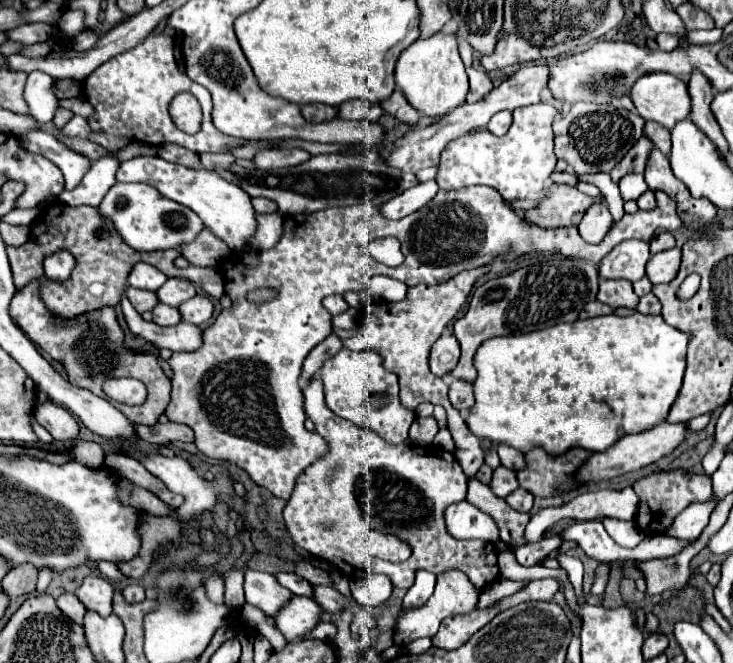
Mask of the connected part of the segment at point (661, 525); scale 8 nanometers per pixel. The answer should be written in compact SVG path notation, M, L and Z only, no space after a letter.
M682 468L670 470L670 472L656 472L646 478L640 478L634 482L634 492L640 498L638 512L636 512L636 524L644 534L660 534L666 532L668 526L674 522L674 518L692 502L710 502L712 500L712 480L706 474L690 474Z

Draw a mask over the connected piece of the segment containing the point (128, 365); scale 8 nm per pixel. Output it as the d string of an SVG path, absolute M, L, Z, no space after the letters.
M32 280L26 288L20 288L12 302L10 302L10 316L12 320L22 328L22 332L38 346L42 348L48 356L54 360L62 362L66 368L68 380L78 386L94 392L100 398L108 398L106 392L102 390L102 382L108 378L136 378L144 382L148 390L148 398L140 406L120 406L120 402L114 402L114 406L130 420L136 424L148 424L154 426L158 422L158 416L164 412L164 408L170 402L170 378L162 370L158 358L154 354L146 352L134 352L126 346L124 330L120 328L116 320L114 308L100 308L92 310L88 314L80 314L76 318L56 318L48 312L44 306L44 300L40 298L40 280Z

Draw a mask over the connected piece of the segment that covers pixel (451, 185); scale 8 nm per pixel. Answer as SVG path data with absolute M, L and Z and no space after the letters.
M532 104L532 106L524 106L518 108L514 112L514 120L512 126L508 130L506 136L498 138L494 134L490 134L488 130L482 132L470 132L466 136L460 136L452 142L448 142L448 146L442 150L442 162L440 162L440 170L436 176L436 182L442 190L454 190L454 188L466 188L466 186L492 186L496 188L502 198L510 204L517 200L532 199L538 201L548 194L550 184L550 174L556 168L556 156L552 152L554 146L554 134L552 134L552 120L556 116L556 108L550 104Z

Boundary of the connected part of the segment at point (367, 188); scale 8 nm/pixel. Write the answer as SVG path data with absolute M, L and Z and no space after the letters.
M318 154L308 162L292 168L276 168L276 170L256 170L242 168L238 164L230 164L226 168L214 168L224 180L238 184L250 196L262 196L274 200L278 204L280 214L304 214L318 212L330 206L352 206L352 204L374 204L382 206L390 198L402 194L410 186L418 184L414 174L400 172L396 168L388 168L382 162L376 162L372 154L364 156L340 156L340 154Z

